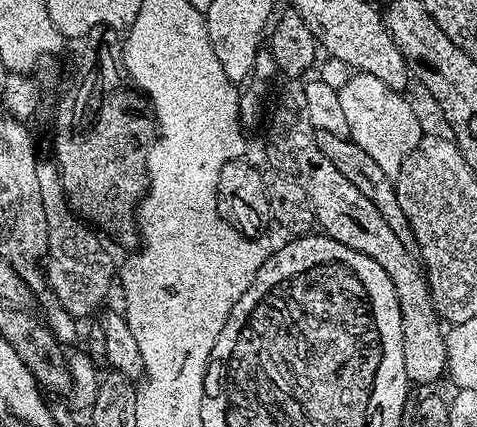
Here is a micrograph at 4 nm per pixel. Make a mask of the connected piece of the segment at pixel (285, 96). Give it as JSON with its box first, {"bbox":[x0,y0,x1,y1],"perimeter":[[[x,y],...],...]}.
{"bbox":[265,77,449,384],"perimeter":[[[293,77],[281,87],[281,92],[277,95],[277,100],[273,103],[273,112],[268,112],[267,123],[269,119],[269,128],[265,131],[265,155],[269,158],[269,163],[274,172],[280,173],[287,178],[293,179],[298,183],[300,191],[307,193],[307,197],[313,206],[312,214],[317,215],[317,219],[321,222],[320,230],[329,238],[339,241],[339,245],[347,245],[347,249],[355,249],[359,253],[363,253],[367,257],[371,257],[371,261],[375,261],[375,265],[380,265],[383,268],[383,273],[387,273],[387,277],[391,277],[391,285],[395,285],[395,297],[399,301],[399,317],[401,318],[401,328],[403,329],[403,369],[407,369],[407,377],[410,384],[417,383],[433,383],[440,375],[446,374],[449,362],[447,361],[447,345],[445,344],[446,328],[443,326],[443,320],[437,314],[435,309],[435,301],[433,294],[429,288],[429,278],[425,275],[425,268],[418,256],[407,249],[407,245],[403,245],[403,241],[399,241],[399,236],[391,230],[391,225],[387,225],[387,221],[383,221],[379,209],[375,209],[375,205],[371,205],[371,201],[367,201],[367,197],[363,197],[363,193],[359,193],[359,189],[355,189],[355,185],[351,185],[351,181],[347,181],[347,177],[343,177],[343,173],[339,173],[339,169],[335,169],[335,165],[331,165],[331,161],[327,161],[327,157],[323,157],[323,153],[319,153],[319,145],[315,145],[315,131],[311,125],[311,117],[307,114],[307,93],[305,92],[305,83],[300,78]]]}

